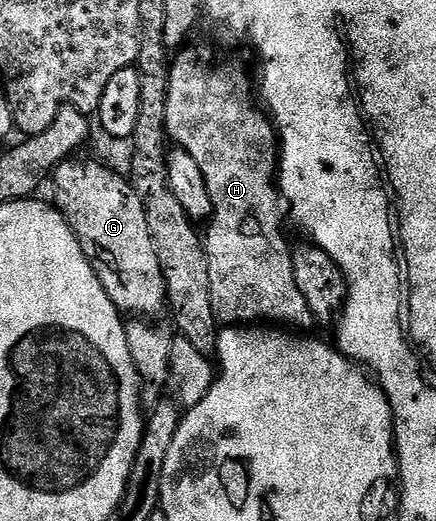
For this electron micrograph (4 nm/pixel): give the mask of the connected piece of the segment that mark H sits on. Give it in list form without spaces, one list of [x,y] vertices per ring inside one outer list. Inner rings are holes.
[[[179,49],[178,59],[170,62],[166,137],[177,149],[188,152],[188,156],[200,164],[200,172],[204,172],[208,192],[212,196],[214,212],[204,241],[206,253],[210,255],[208,276],[212,280],[214,316],[226,326],[285,324],[287,327],[295,326],[290,328],[298,332],[309,331],[306,329],[313,327],[315,320],[300,288],[296,288],[292,246],[286,243],[286,234],[282,231],[284,203],[276,185],[280,157],[278,132],[267,111],[256,101],[255,91],[254,94],[250,91],[250,78],[244,67],[234,62],[210,62],[208,55],[190,49]]]

